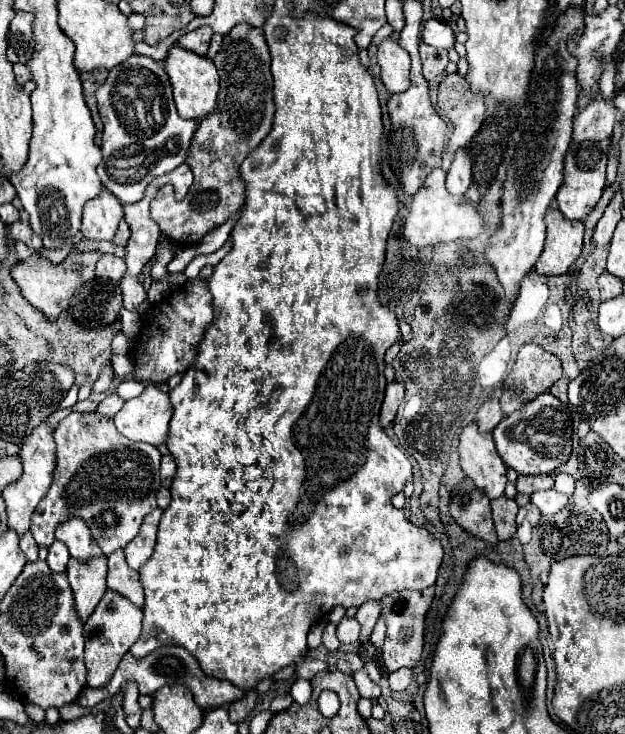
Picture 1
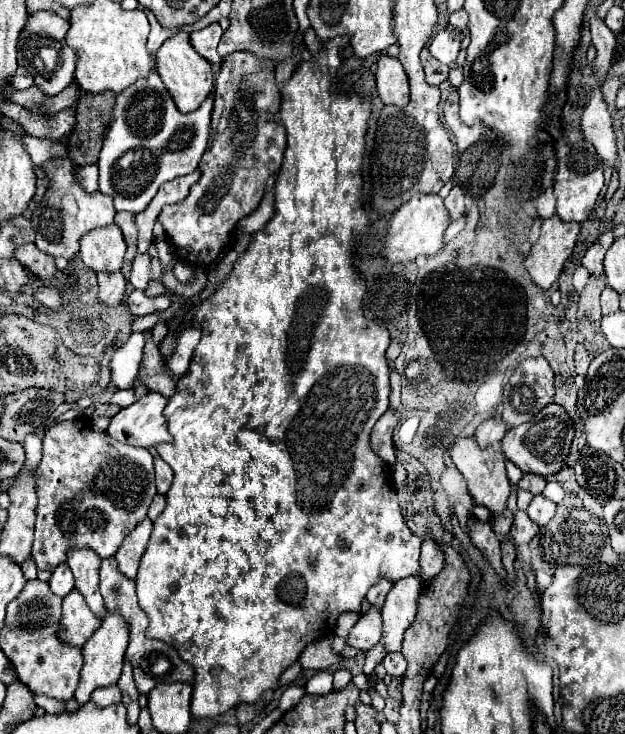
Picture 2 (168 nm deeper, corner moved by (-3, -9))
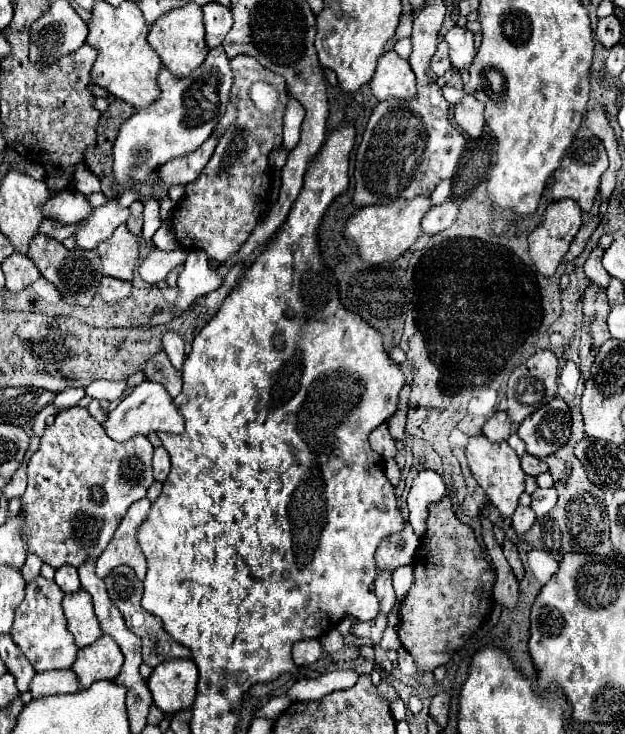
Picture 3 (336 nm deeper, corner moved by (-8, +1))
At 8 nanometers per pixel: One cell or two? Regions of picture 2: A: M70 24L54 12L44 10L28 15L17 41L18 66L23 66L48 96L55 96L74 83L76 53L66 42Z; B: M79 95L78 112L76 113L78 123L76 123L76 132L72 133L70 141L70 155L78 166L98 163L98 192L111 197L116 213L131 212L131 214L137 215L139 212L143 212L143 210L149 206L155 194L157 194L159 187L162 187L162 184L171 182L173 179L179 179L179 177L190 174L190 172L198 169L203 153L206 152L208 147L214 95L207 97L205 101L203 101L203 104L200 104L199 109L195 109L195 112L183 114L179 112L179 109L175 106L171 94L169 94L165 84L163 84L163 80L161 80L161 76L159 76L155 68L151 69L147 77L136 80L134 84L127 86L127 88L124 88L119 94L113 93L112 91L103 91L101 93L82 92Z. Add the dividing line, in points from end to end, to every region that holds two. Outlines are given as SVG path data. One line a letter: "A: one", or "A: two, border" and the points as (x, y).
A: one
B: two, border (116, 94), (109, 112), (110, 119), (102, 140), (97, 159), (98, 162)

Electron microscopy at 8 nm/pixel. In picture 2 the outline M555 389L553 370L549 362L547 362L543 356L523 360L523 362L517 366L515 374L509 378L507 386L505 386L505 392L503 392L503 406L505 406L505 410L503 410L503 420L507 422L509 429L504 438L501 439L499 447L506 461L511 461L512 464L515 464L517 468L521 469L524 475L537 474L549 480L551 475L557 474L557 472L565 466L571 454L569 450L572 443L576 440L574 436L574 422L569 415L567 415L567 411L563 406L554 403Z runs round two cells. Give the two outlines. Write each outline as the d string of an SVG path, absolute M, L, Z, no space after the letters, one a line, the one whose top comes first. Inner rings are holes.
M543 356L523 360L517 366L515 374L509 378L509 382L504 389L505 392L503 392L503 406L505 406L503 420L507 422L508 428L524 424L531 420L533 416L538 415L538 412L545 406L554 403L555 389L553 370Z
M551 403L538 412L538 415L533 416L531 420L521 424L517 427L509 428L504 438L501 439L499 445L501 453L504 454L506 461L511 461L517 468L521 469L523 474L537 474L543 476L543 478L549 480L551 475L557 474L561 470L565 463L568 461L568 457L571 454L569 452L571 445L575 442L573 421L567 415L567 411L563 406L556 403Z

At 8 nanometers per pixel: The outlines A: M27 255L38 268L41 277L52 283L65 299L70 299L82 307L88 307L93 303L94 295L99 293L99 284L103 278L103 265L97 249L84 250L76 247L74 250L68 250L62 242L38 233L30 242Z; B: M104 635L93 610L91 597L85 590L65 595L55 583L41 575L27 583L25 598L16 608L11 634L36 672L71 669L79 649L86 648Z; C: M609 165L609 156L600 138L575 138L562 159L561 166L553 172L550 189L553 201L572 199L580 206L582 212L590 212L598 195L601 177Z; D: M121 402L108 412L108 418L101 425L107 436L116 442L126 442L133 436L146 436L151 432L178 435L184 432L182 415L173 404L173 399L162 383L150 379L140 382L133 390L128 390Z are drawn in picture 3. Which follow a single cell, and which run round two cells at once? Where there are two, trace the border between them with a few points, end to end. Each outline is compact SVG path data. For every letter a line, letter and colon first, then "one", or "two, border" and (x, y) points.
A: one
B: two, border (64, 594), (61, 601), (63, 616), (73, 642), (79, 648)
C: one
D: one

